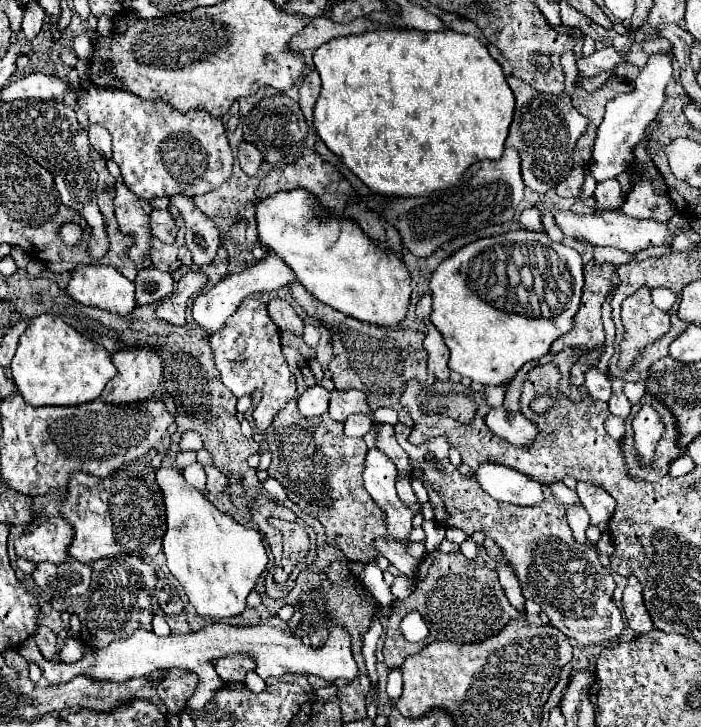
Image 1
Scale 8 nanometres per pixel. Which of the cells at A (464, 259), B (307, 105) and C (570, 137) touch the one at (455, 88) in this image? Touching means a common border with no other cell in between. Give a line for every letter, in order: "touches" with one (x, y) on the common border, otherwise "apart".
A: apart
B: touches (318, 95)
C: touches (514, 109)

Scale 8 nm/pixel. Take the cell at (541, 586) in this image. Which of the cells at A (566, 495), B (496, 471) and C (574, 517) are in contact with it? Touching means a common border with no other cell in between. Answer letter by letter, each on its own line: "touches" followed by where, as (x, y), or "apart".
A: touches (555, 498)
B: touches (506, 501)
C: touches (571, 531)

